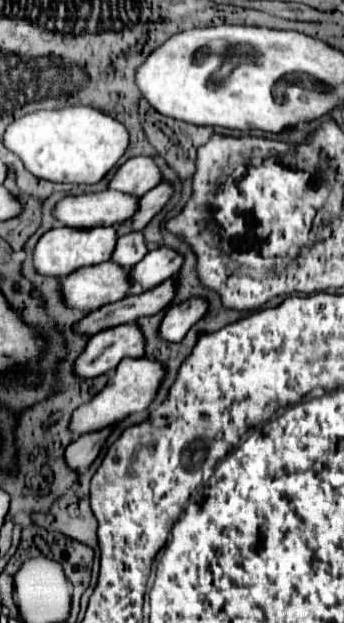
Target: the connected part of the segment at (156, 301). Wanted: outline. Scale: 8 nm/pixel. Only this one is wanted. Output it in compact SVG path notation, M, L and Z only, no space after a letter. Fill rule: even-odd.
M167 280L153 290L147 290L141 294L129 294L119 302L113 302L113 304L101 306L99 310L89 312L83 320L73 324L73 332L93 336L105 328L135 322L141 316L149 316L165 308L173 300L173 296L175 296L173 280Z

